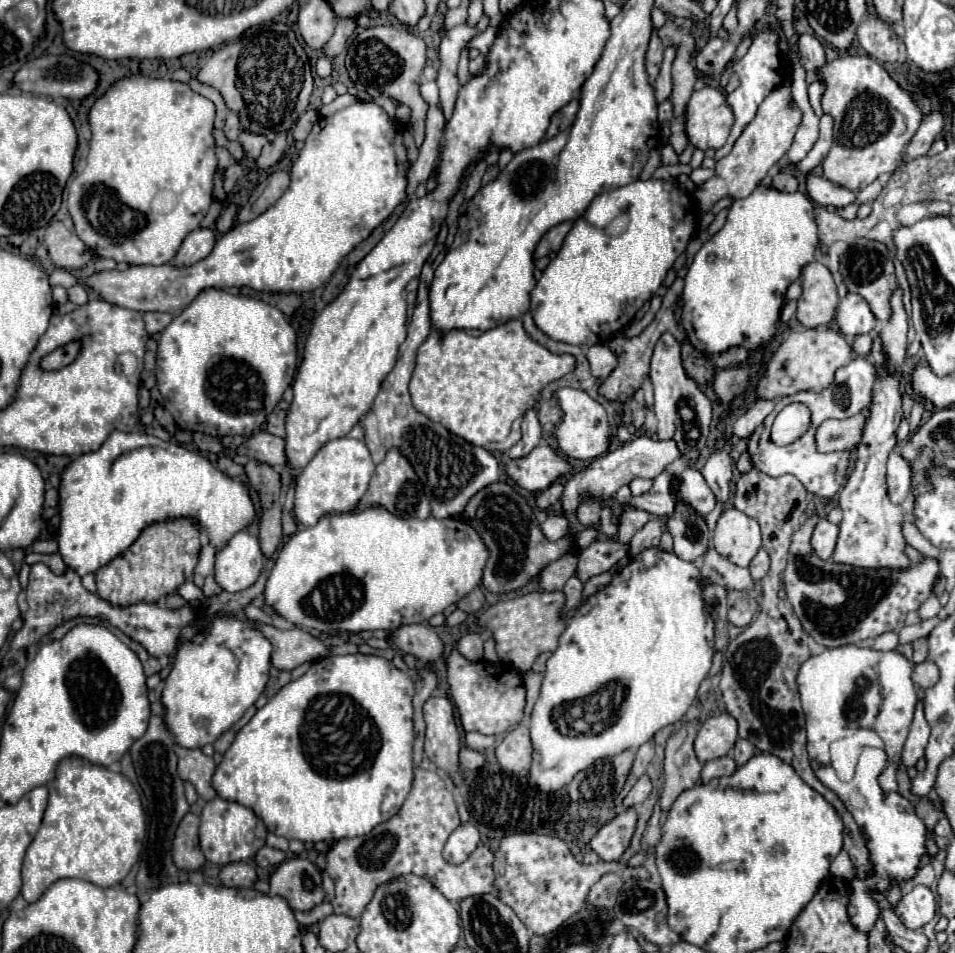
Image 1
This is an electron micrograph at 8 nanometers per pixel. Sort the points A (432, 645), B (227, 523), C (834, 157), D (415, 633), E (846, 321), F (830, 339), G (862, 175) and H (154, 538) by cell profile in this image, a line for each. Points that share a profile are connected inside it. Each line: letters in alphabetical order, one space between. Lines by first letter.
A D
B
C G
E
F
H

